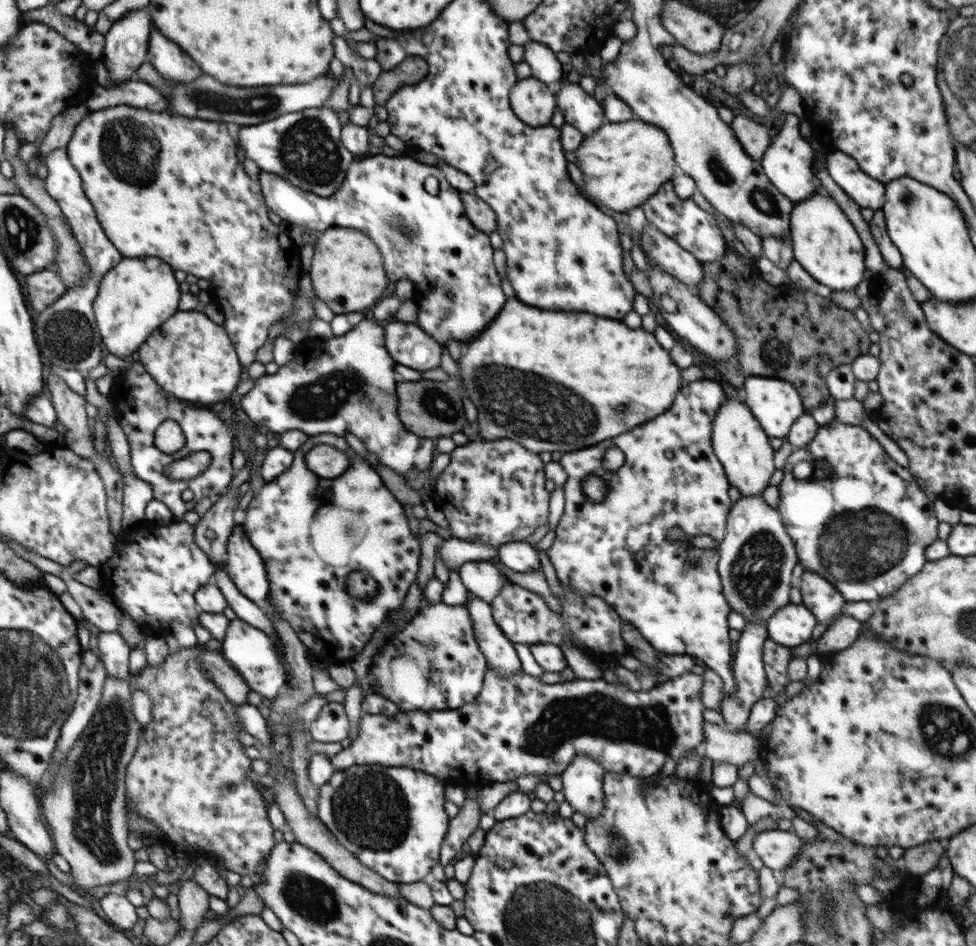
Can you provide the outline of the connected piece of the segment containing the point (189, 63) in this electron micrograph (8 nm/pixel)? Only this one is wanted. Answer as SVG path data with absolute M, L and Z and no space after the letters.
M156 27L150 31L149 46L147 50L146 61L151 63L154 71L164 76L166 80L170 79L181 83L190 82L200 76L198 64L182 52L173 40L164 36Z

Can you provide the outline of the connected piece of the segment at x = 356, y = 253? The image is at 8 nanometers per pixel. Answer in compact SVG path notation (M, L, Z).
M332 227L323 231L314 248L308 272L313 290L335 315L360 312L378 302L388 286L388 279L382 255L368 235L351 228Z

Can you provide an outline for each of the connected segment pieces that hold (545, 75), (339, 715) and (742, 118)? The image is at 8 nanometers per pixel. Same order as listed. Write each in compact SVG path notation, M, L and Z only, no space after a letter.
M532 41L524 46L524 62L531 68L531 76L554 87L565 78L558 54L539 41Z
M329 702L323 706L316 720L308 723L311 740L316 742L347 742L350 732L344 704Z
M736 115L730 125L744 147L746 154L761 161L764 151L771 143L769 129L745 115Z

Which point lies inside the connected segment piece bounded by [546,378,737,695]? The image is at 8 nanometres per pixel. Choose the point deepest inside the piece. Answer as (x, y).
(671, 592)

